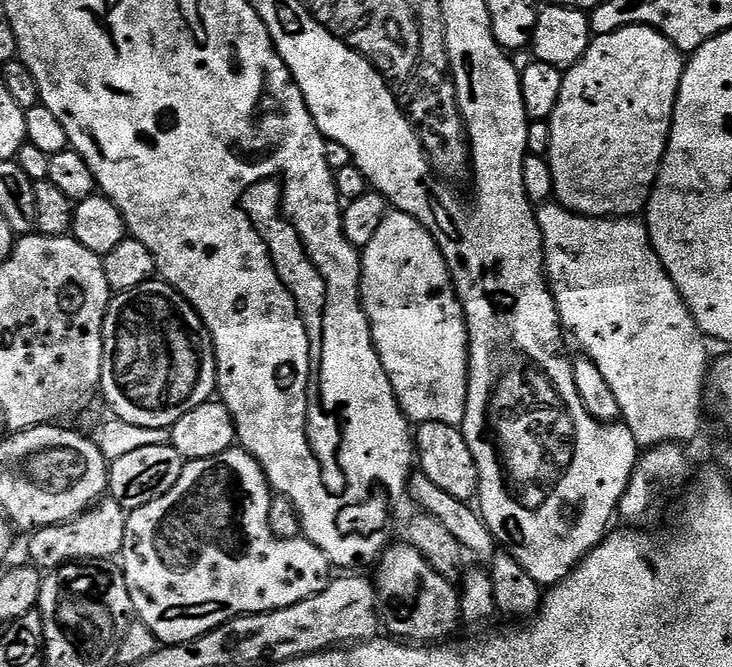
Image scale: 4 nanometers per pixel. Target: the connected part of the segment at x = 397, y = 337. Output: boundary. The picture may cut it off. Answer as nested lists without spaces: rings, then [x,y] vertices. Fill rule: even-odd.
[[[395,210],[389,211],[382,226],[378,226],[378,230],[374,233],[374,238],[370,238],[370,242],[362,250],[360,298],[364,302],[364,313],[368,315],[368,321],[372,327],[372,341],[378,350],[378,358],[390,378],[390,386],[394,390],[404,417],[416,426],[428,422],[438,422],[460,428],[464,423],[464,403],[468,393],[468,327],[464,321],[464,311],[460,305],[460,299],[456,297],[456,287],[452,285],[452,271],[448,268],[448,263],[444,261],[442,250],[434,242],[432,235],[410,214]]]

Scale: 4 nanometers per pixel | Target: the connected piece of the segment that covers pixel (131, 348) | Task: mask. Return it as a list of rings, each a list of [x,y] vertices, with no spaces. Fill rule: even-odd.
[[[153,278],[134,290],[115,293],[104,319],[104,361],[98,389],[112,407],[111,415],[122,422],[147,428],[167,428],[190,410],[209,403],[216,392],[216,351],[207,326],[183,294],[163,278]]]

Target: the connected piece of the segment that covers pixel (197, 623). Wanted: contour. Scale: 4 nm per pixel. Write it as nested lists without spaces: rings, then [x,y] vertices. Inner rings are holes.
[[[233,446],[227,452],[214,458],[187,461],[182,470],[182,478],[178,478],[178,482],[174,482],[174,486],[170,486],[170,490],[166,490],[166,494],[162,494],[162,498],[154,498],[154,502],[146,502],[146,506],[133,508],[128,512],[126,538],[122,553],[122,561],[124,560],[122,571],[126,578],[126,590],[130,590],[133,613],[153,632],[161,645],[190,642],[194,638],[222,626],[227,620],[233,620],[239,616],[253,616],[259,612],[273,612],[273,610],[289,608],[318,594],[327,587],[330,581],[328,559],[310,541],[303,538],[279,540],[270,530],[273,495],[272,489],[268,486],[268,480],[264,477],[262,466],[243,448]]]

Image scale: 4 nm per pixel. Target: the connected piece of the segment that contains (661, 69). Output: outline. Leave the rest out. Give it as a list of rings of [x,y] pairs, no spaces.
[[[631,24],[628,28],[619,28],[617,32],[611,32],[605,36],[598,36],[593,39],[592,43],[588,45],[586,54],[578,61],[572,68],[567,69],[564,72],[564,81],[562,82],[562,94],[558,94],[558,106],[552,111],[550,117],[550,142],[549,150],[546,155],[550,170],[554,174],[554,196],[564,208],[569,208],[571,212],[578,213],[579,216],[602,216],[605,218],[632,218],[637,215],[636,211],[643,209],[648,203],[648,199],[652,197],[652,187],[656,185],[656,179],[660,173],[660,167],[664,161],[664,155],[668,149],[668,139],[670,138],[670,130],[672,129],[672,115],[674,114],[674,106],[676,105],[676,99],[678,98],[678,90],[680,89],[680,83],[682,82],[682,74],[684,73],[684,66],[686,60],[682,53],[672,45],[672,43],[665,38],[656,28],[648,28],[645,24]]]

